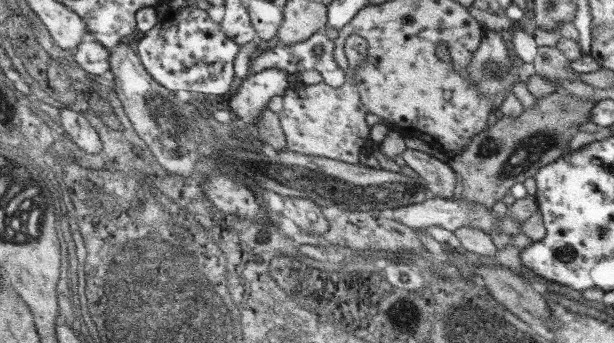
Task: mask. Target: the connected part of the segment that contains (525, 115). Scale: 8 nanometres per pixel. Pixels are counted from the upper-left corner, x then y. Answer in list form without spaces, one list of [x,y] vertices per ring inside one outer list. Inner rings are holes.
[[[555,91],[537,101],[536,108],[524,109],[518,118],[502,116],[488,131],[473,137],[464,151],[450,158],[448,165],[459,177],[459,195],[463,199],[492,209],[512,185],[524,183],[528,177],[534,177],[542,166],[566,153],[564,150],[578,133],[577,126],[591,121],[591,109],[598,102],[565,91]]]

